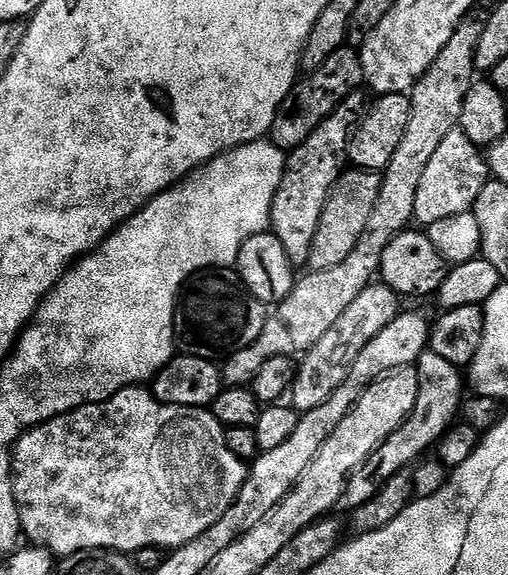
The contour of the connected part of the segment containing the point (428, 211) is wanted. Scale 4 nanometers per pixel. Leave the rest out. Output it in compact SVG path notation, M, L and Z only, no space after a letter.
M456 129L445 133L441 145L437 145L437 153L433 153L429 165L425 165L425 173L421 173L421 185L417 185L414 222L430 225L445 217L457 217L457 213L472 210L487 182L489 168L484 152L473 141L469 141L463 131Z

